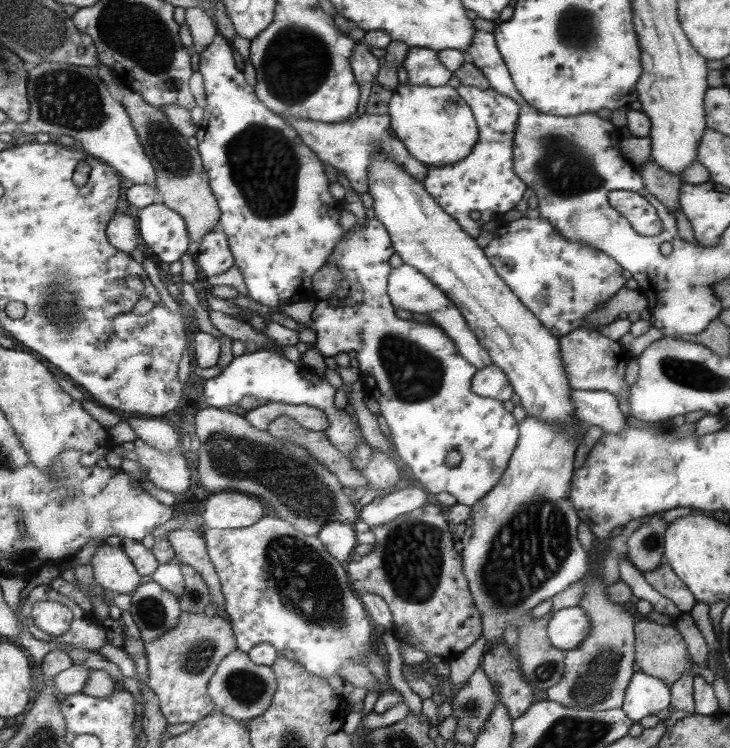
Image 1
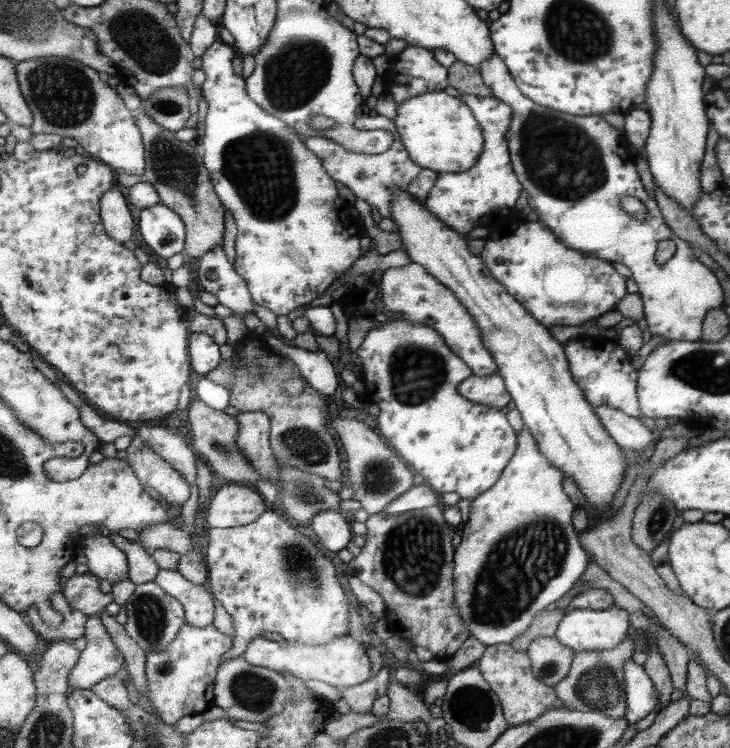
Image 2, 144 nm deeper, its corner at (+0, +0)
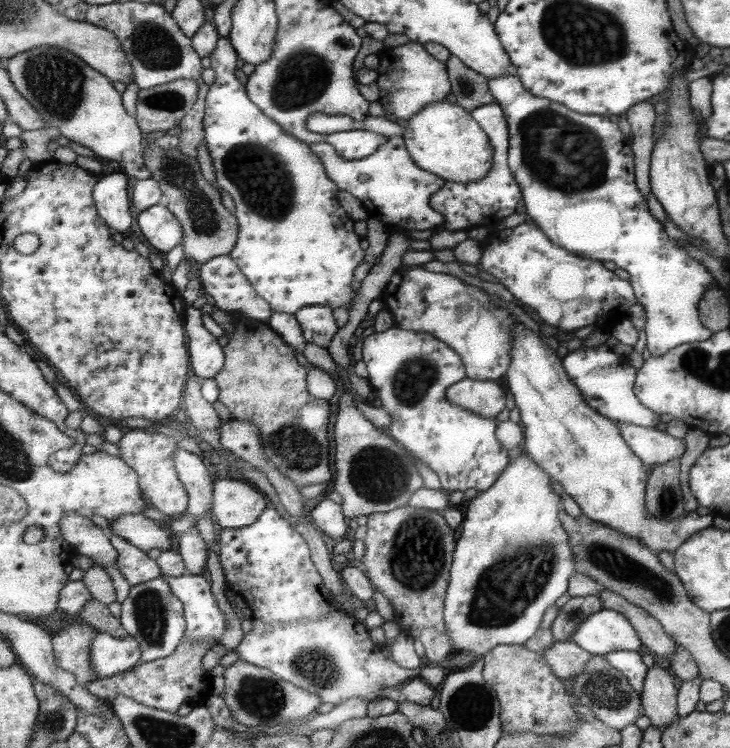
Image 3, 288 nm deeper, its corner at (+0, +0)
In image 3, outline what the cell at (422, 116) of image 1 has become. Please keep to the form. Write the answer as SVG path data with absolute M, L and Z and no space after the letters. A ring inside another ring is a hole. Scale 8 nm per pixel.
M447 100L427 104L405 120L403 128L405 148L409 148L409 156L421 170L453 184L473 184L473 180L483 180L487 176L495 150L471 112L459 104L449 104Z

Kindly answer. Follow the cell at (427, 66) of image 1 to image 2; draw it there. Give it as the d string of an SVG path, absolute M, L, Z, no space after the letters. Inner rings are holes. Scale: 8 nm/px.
M407 46L401 56L391 58L391 62L395 66L383 76L383 86L399 104L423 92L443 92L445 86L449 86L447 68L425 48Z

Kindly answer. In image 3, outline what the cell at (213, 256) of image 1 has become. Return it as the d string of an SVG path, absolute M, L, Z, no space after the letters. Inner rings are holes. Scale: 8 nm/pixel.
M217 256L207 264L201 264L201 276L199 280L205 286L207 296L211 296L215 300L215 306L227 314L235 314L235 316L247 316L259 322L271 320L273 318L273 308L269 306L267 300L263 300L257 294L257 288L253 286L253 282L245 276L243 268L237 264L237 260L233 260L233 256Z

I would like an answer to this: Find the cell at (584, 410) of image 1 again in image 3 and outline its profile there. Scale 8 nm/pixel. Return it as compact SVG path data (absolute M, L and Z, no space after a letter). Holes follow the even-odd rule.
M615 422L615 426L621 430L625 444L637 454L637 458L641 458L643 466L659 466L673 458L681 458L681 454L685 452L681 440L671 438L655 428L645 428L629 422Z

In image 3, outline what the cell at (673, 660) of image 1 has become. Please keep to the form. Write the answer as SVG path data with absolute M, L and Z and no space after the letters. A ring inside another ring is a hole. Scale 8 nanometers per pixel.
M651 666L643 684L641 712L653 728L663 730L675 722L675 694L673 678L661 666Z

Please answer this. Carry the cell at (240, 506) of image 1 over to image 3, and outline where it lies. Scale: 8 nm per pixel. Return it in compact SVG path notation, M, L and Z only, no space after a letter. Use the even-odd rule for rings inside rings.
M227 478L215 482L213 516L223 530L249 528L257 524L267 510L267 500L261 490L241 482L241 478Z

